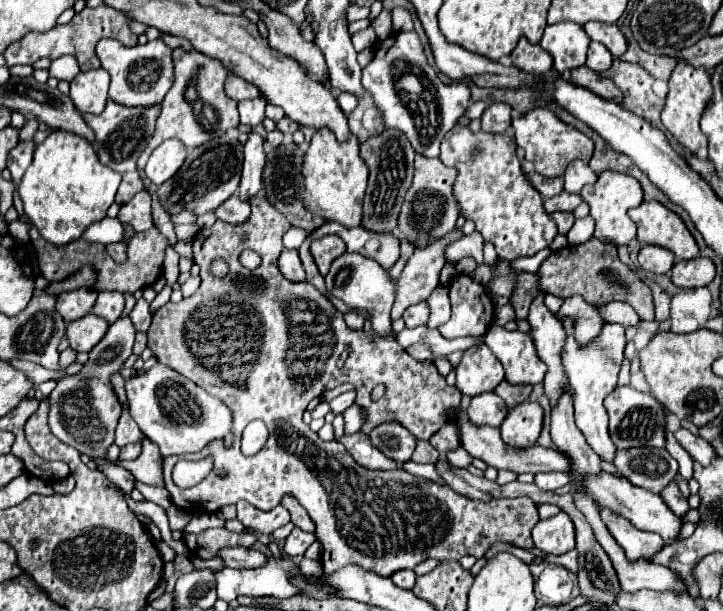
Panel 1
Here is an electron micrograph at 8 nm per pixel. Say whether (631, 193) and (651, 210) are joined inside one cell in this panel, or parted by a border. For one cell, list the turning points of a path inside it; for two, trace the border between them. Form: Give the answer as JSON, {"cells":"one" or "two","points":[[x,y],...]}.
{"cells":"two","points":[[637,239],[637,227],[636,224],[632,221],[632,218],[628,215],[628,211],[631,208],[641,205],[643,203],[643,200]]}

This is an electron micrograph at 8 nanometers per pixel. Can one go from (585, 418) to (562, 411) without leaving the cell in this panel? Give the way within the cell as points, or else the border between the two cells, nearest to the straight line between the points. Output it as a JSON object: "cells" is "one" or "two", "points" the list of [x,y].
{"cells":"two","points":[[571,392],[575,411],[575,424],[584,434],[588,445],[601,458]]}

